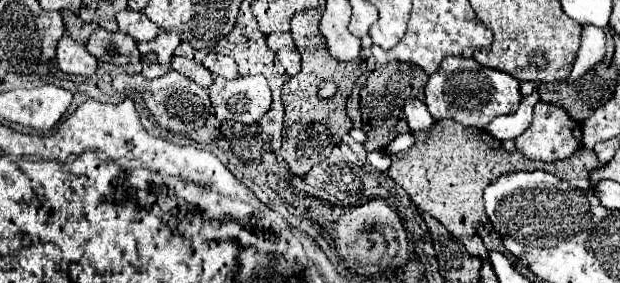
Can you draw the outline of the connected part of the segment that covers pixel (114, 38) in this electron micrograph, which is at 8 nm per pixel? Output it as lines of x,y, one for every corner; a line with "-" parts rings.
97,28
85,46
89,54
93,54
99,62
109,62
119,66
139,62
141,56
135,38
123,32
107,32
103,28

